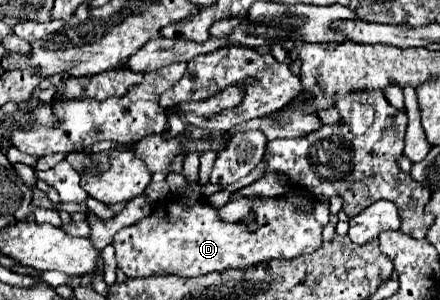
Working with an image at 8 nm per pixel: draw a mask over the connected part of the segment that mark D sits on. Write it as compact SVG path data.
M180 197L158 205L144 221L122 228L114 235L114 249L118 267L126 277L150 277L150 275L180 275L180 277L198 277L212 271L224 269L246 269L268 259L292 259L298 255L314 253L322 245L322 225L314 219L312 213L296 209L298 205L280 199L280 197L252 197L252 213L256 217L256 231L248 231L246 223L224 223L218 217L218 211L202 199L190 207Z

